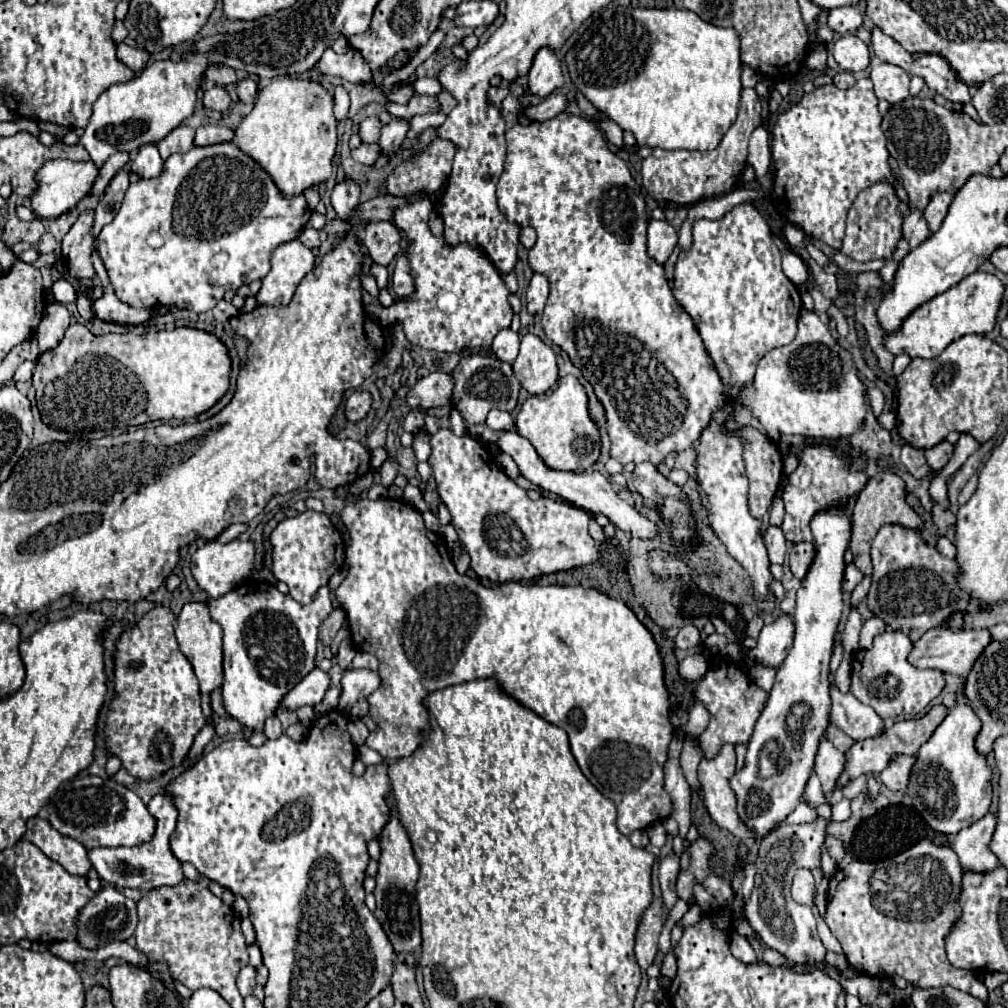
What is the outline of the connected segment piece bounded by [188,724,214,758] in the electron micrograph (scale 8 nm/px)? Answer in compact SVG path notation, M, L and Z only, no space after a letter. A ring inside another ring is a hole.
M204 726L202 730L200 730L200 734L196 736L196 740L194 740L194 746L192 746L192 750L190 750L190 754L188 754L188 758L194 758L194 756L198 756L198 754L202 754L202 750L204 750L204 746L210 742L214 738L214 728L212 726Z

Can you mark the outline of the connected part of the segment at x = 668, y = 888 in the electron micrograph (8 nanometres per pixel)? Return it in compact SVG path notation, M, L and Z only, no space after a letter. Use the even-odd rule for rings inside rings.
M668 854L664 858L660 858L660 888L662 888L662 898L664 904L668 908L674 906L674 902L678 900L676 896L676 878L680 872L680 856L678 854Z

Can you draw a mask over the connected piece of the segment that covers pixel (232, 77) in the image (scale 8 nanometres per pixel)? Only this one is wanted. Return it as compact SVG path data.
M210 66L206 70L206 80L216 84L216 86L230 86L230 84L238 84L238 76L232 68L228 66Z

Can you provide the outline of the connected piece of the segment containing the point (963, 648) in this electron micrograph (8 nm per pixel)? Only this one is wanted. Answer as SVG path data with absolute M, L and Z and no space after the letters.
M932 628L928 630L916 644L914 650L910 652L908 660L916 668L938 668L944 674L960 674L966 676L970 674L974 662L982 654L982 650L992 642L990 630L960 630L960 632L950 632L942 628Z

